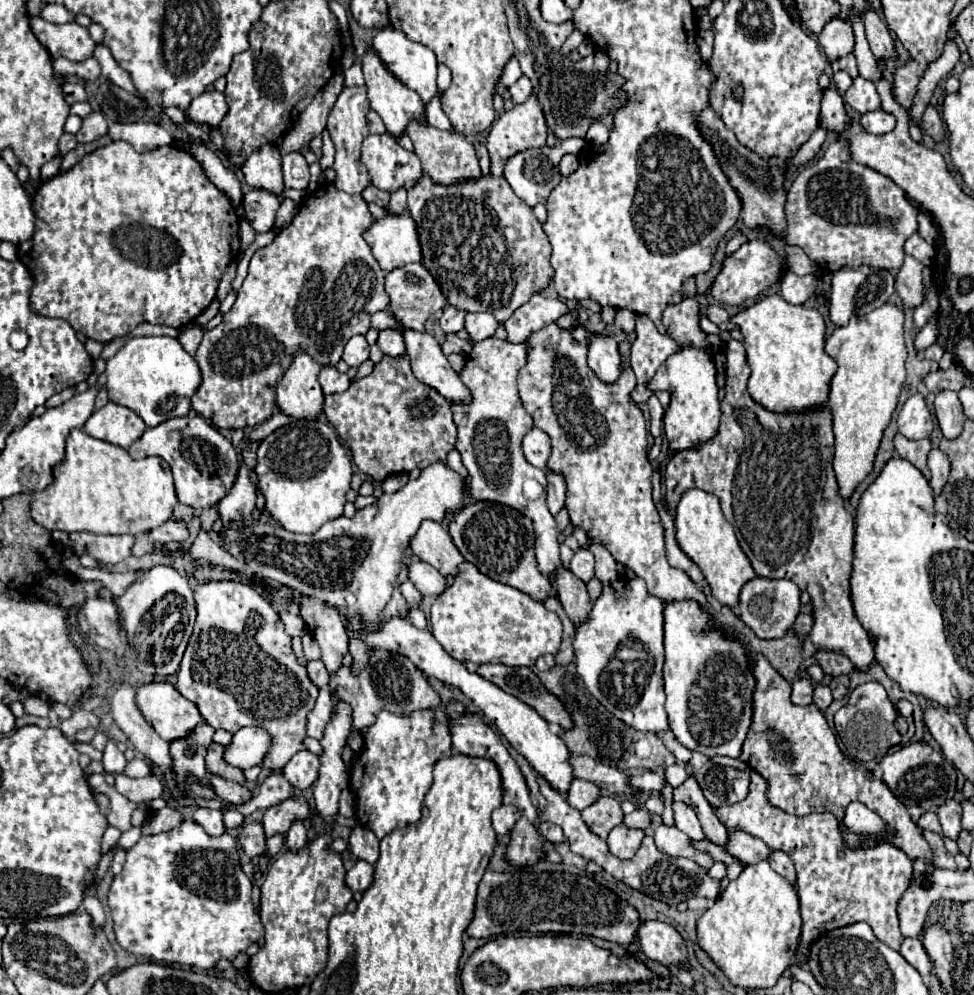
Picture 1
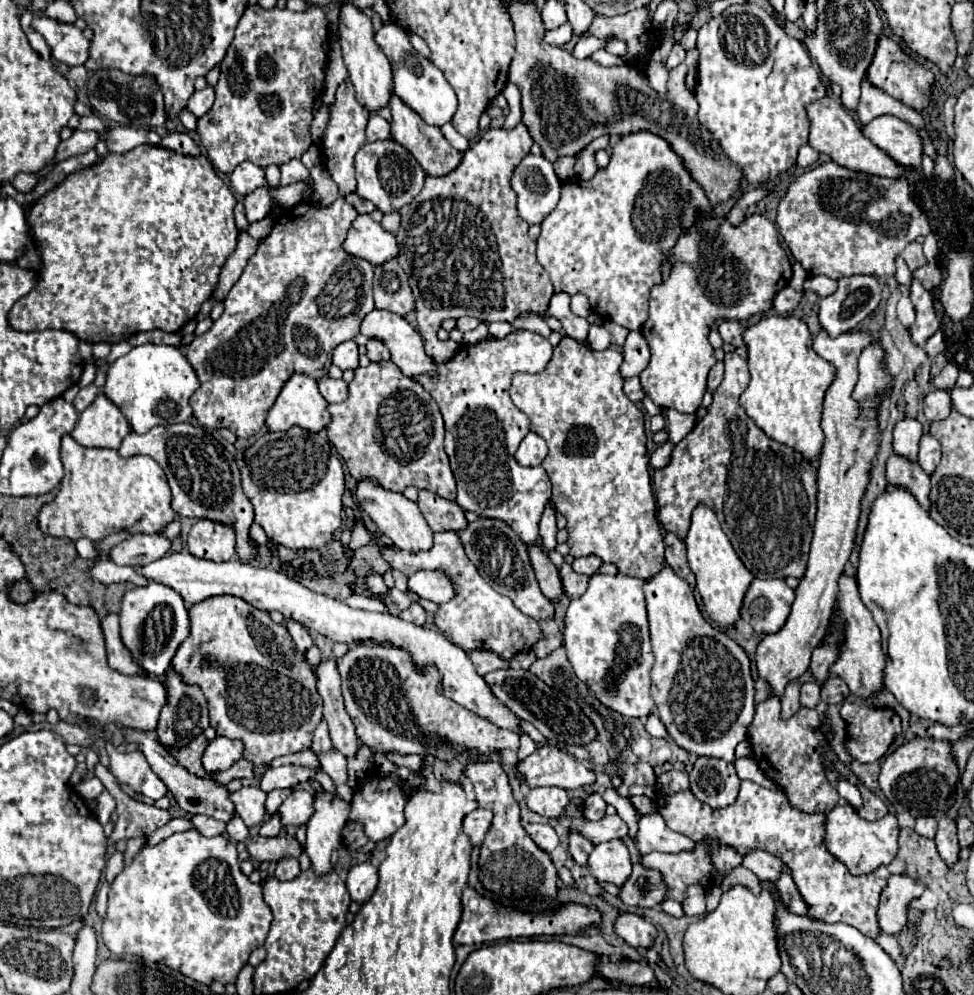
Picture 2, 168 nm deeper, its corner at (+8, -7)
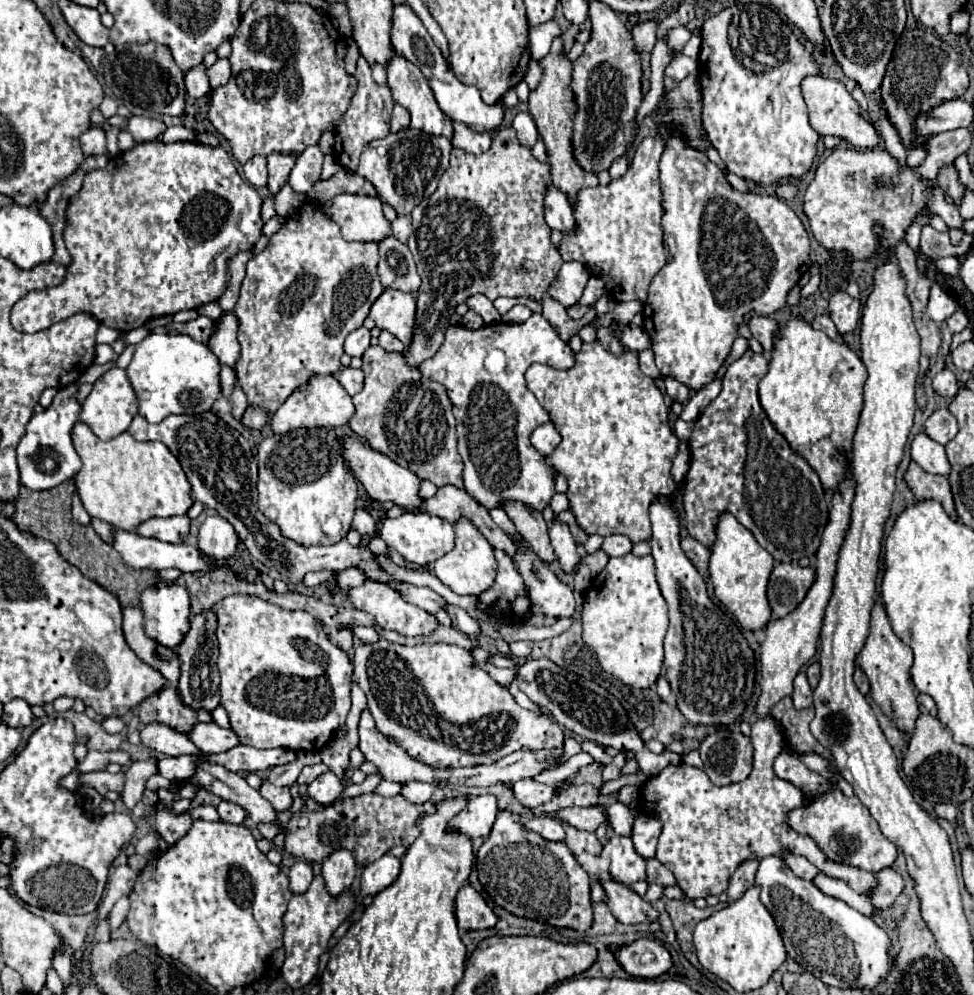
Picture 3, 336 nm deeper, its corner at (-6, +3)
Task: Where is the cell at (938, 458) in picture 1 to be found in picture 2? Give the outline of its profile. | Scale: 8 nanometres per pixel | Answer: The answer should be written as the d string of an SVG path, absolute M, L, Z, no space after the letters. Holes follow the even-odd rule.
M922 435L920 439L920 455L918 455L918 463L920 467L932 475L932 471L936 469L936 465L940 463L940 443L930 435Z

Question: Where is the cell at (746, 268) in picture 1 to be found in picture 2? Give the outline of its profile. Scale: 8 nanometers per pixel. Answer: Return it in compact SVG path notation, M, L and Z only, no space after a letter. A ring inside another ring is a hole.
M698 211L698 221L678 237L668 257L672 267L670 277L650 291L650 313L640 333L646 337L650 347L650 363L640 373L644 391L654 403L664 409L676 409L680 413L696 413L706 393L708 371L716 365L714 347L708 343L708 333L720 319L750 321L764 317L772 309L776 293L788 285L792 277L792 265L786 251L780 245L776 225L764 215L750 215L740 225L732 225L726 217Z

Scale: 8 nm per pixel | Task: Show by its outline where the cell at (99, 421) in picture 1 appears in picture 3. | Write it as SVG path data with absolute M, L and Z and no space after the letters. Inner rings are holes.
M110 369L108 373L104 373L96 383L92 393L86 397L86 401L82 403L82 413L80 413L80 421L86 423L94 435L102 441L110 441L114 437L118 437L120 433L128 431L132 419L138 415L138 401L134 395L134 389L126 377L124 369Z

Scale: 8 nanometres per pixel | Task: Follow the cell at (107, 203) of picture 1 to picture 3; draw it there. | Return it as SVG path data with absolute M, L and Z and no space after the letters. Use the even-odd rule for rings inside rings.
M144 141L144 143L136 143L132 149L112 157L108 161L108 165L104 169L94 169L88 171L84 177L84 185L82 189L70 199L68 207L66 207L66 227L64 227L64 243L66 249L72 255L72 263L66 267L66 279L64 283L50 287L50 289L42 289L42 291L30 291L26 297L22 297L14 307L12 307L12 325L22 331L22 333L36 333L42 331L58 321L64 321L68 317L72 317L74 313L88 313L92 315L98 323L112 327L120 333L128 333L136 327L142 327L144 323L152 321L154 317L164 317L164 315L174 315L182 309L198 309L206 303L212 303L216 299L220 299L220 295L226 291L228 285L228 261L230 257L234 257L240 251L248 251L256 245L256 241L260 239L260 231L262 231L262 219L260 219L260 205L262 205L262 197L258 195L258 191L246 183L240 173L236 171L230 155L226 153L224 147L208 147L202 143L164 143L164 141Z

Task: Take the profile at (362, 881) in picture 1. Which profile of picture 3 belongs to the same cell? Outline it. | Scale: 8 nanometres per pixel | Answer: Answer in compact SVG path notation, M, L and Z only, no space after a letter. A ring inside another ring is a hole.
M390 853L382 855L380 859L376 859L374 863L364 867L360 895L368 897L368 895L380 893L398 877L398 873L400 873L400 859L392 857Z

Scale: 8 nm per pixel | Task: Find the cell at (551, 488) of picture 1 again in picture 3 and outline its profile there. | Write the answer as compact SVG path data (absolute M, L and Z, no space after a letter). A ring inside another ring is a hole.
M554 519L552 525L550 525L550 543L556 551L556 557L558 557L558 563L562 565L564 573L572 573L574 567L578 565L578 559L580 555L576 553L576 541L568 529L566 523Z

